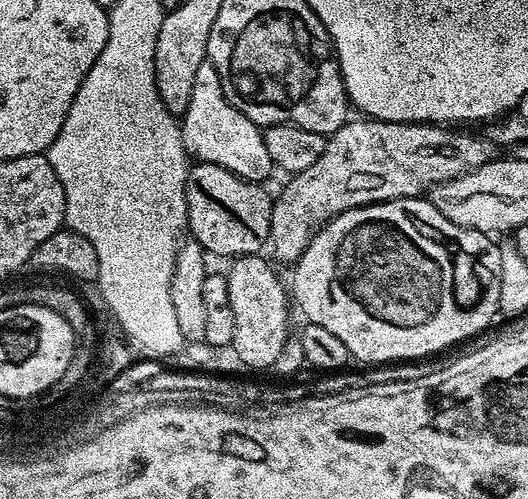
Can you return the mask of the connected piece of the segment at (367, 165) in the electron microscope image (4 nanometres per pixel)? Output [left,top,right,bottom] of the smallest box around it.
[268,118,499,266]

